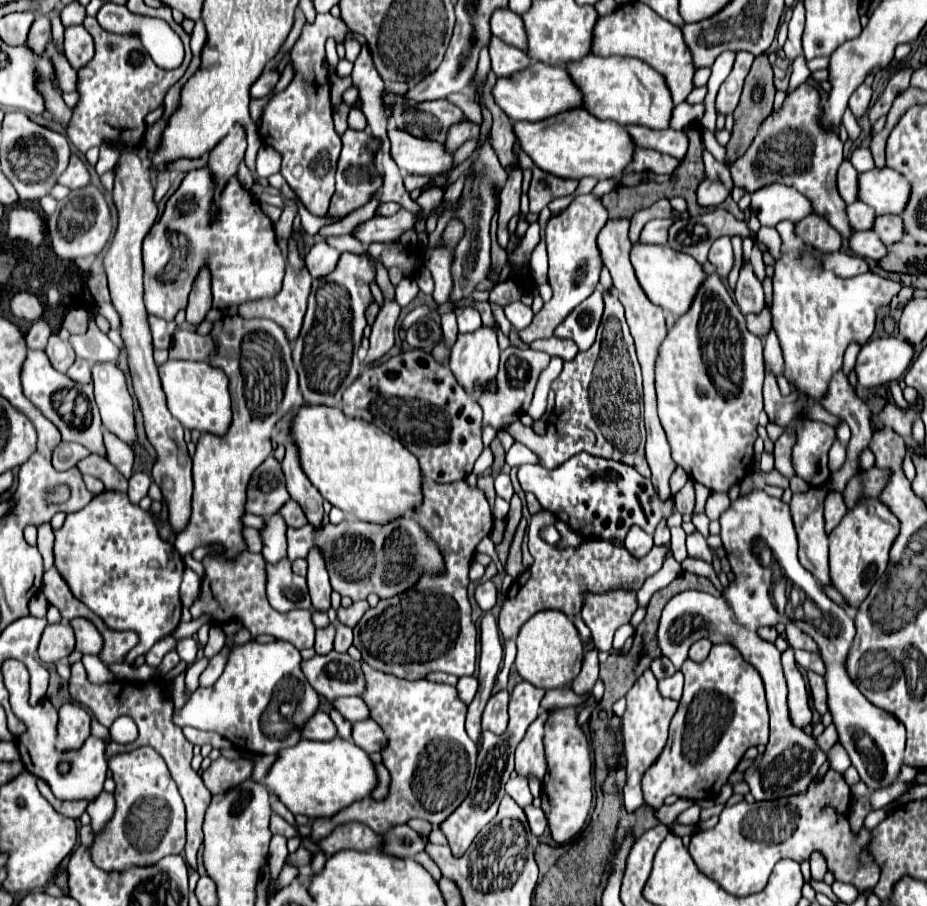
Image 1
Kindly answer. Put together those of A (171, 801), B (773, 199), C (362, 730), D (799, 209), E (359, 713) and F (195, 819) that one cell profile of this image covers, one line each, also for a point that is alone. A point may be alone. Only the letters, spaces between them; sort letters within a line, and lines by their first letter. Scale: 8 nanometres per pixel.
A
B D
C
E
F

